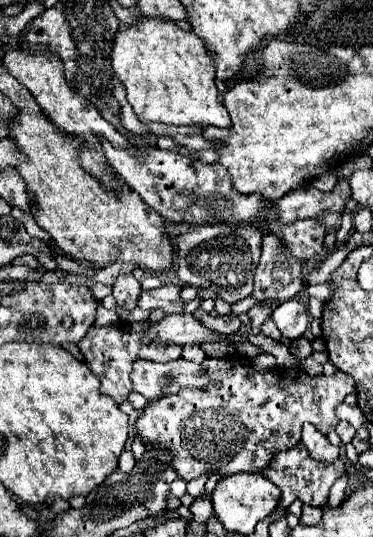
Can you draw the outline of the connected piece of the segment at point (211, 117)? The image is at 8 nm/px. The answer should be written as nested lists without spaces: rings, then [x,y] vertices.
[[[145,16],[137,24],[123,24],[115,36],[111,64],[113,72],[125,82],[127,100],[141,122],[163,122],[169,126],[231,126],[231,118],[215,86],[213,58],[193,32],[181,30],[175,22]]]

